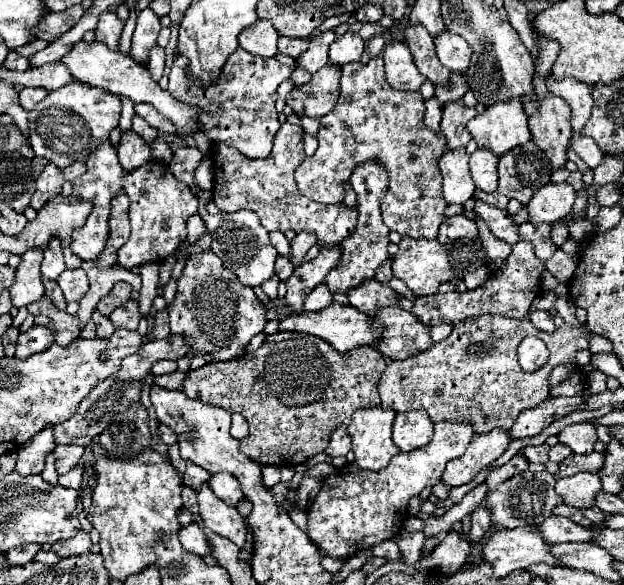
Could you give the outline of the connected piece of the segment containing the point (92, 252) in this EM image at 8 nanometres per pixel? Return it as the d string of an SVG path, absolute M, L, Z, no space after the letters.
M107 140L103 142L89 158L87 158L87 172L83 176L79 176L75 182L73 182L73 196L81 198L81 200L87 200L93 204L93 212L91 216L87 218L87 224L83 228L77 228L75 234L71 234L71 244L69 248L73 250L75 256L79 256L81 260L97 260L99 254L103 252L105 244L107 244L107 238L109 238L109 208L111 208L111 200L115 196L119 196L119 192L127 192L129 200L131 200L131 206L129 206L129 220L131 220L131 236L127 240L127 244L123 244L117 252L117 264L123 266L123 268L133 268L133 266L141 266L145 262L163 262L167 256L175 254L177 248L181 246L181 242L185 240L187 236L187 220L197 214L197 198L191 194L189 186L181 180L177 180L173 176L173 172L169 170L167 164L159 162L159 160L149 160L147 164L143 164L141 168L137 168L135 172L123 172L123 166L119 164L119 158L117 158L117 150L115 146Z

